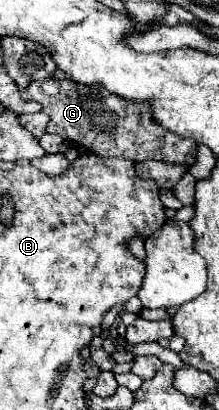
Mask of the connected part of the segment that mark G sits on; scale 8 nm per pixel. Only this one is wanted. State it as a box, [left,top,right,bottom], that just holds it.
[21,79,197,163]

